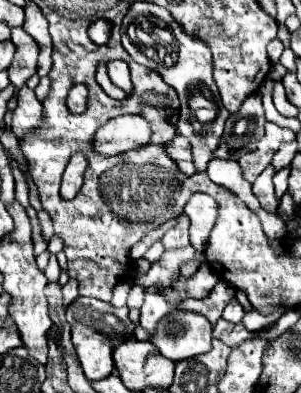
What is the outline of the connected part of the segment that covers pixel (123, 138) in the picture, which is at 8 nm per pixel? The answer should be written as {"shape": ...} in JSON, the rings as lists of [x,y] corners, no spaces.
{"shape":[[[141,115],[115,117],[97,129],[93,149],[101,155],[119,155],[137,147],[145,147],[151,137],[151,127]]]}

